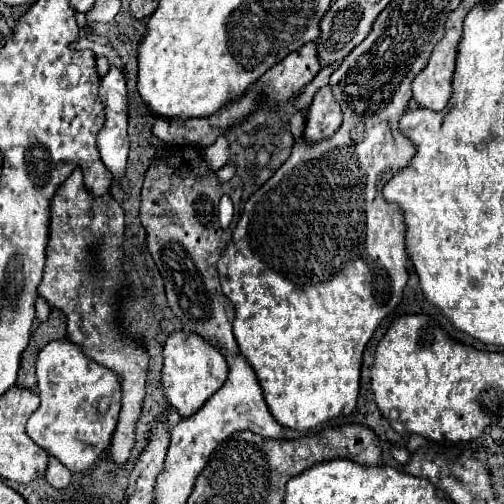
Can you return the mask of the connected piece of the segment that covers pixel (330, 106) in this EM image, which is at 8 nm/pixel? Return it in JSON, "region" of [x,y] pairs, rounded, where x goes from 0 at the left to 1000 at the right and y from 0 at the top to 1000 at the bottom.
{"region":[[[645,171],[625,187],[621,206],[605,230],[601,270],[613,286],[625,286],[633,278],[661,270],[677,254],[677,246],[681,246],[677,210],[665,202],[657,175]]]}

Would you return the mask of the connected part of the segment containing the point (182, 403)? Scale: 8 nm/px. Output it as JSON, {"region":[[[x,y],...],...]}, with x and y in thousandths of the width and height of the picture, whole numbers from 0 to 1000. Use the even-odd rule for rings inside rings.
{"region":[[[363,655],[343,659],[327,679],[327,690],[323,690],[327,722],[323,722],[319,758],[323,758],[331,798],[355,817],[359,829],[387,821],[407,802],[407,794],[442,766],[450,750],[454,730],[450,730],[446,706],[415,683],[419,679],[399,671],[395,663],[379,663]]]}

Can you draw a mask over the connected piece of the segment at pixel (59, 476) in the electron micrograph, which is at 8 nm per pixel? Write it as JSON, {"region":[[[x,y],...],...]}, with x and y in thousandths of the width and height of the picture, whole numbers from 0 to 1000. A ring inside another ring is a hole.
{"region":[[[101,909],[97,925],[93,925],[93,937],[89,937],[89,948],[105,968],[121,972],[121,968],[133,968],[133,960],[141,952],[141,937],[129,933],[129,925],[121,925],[121,917]]]}

